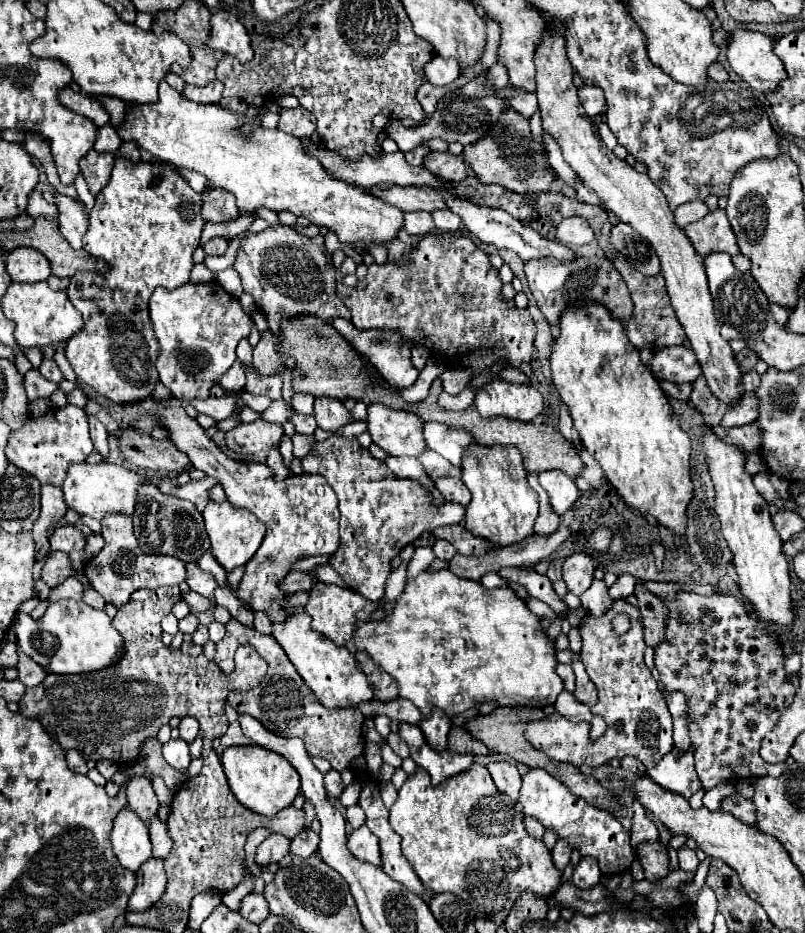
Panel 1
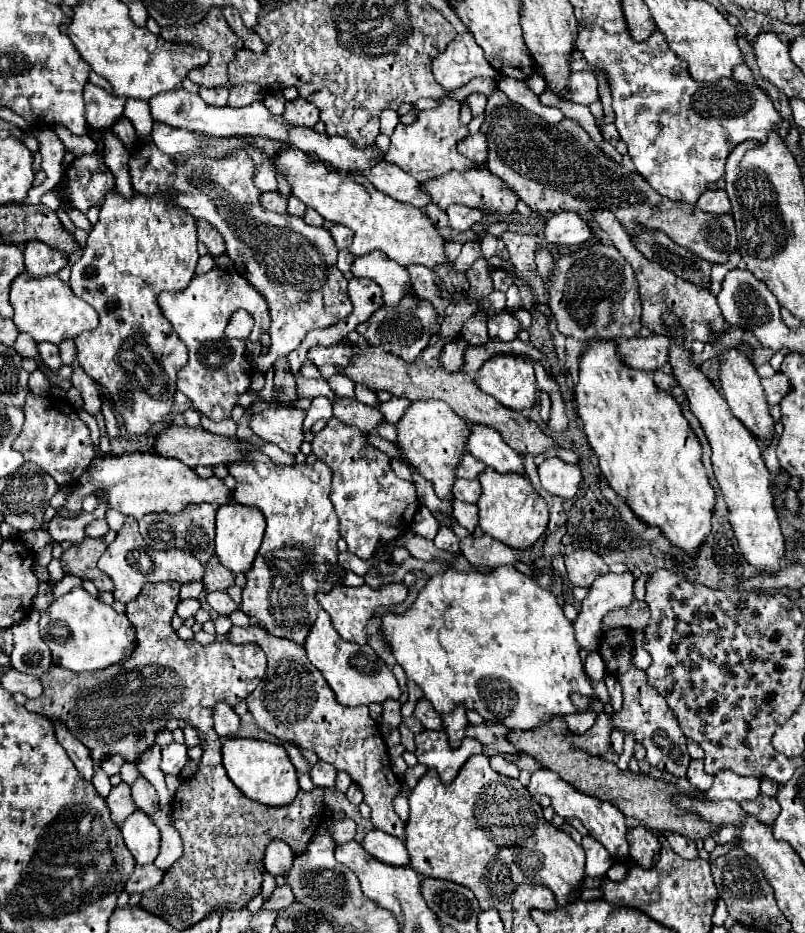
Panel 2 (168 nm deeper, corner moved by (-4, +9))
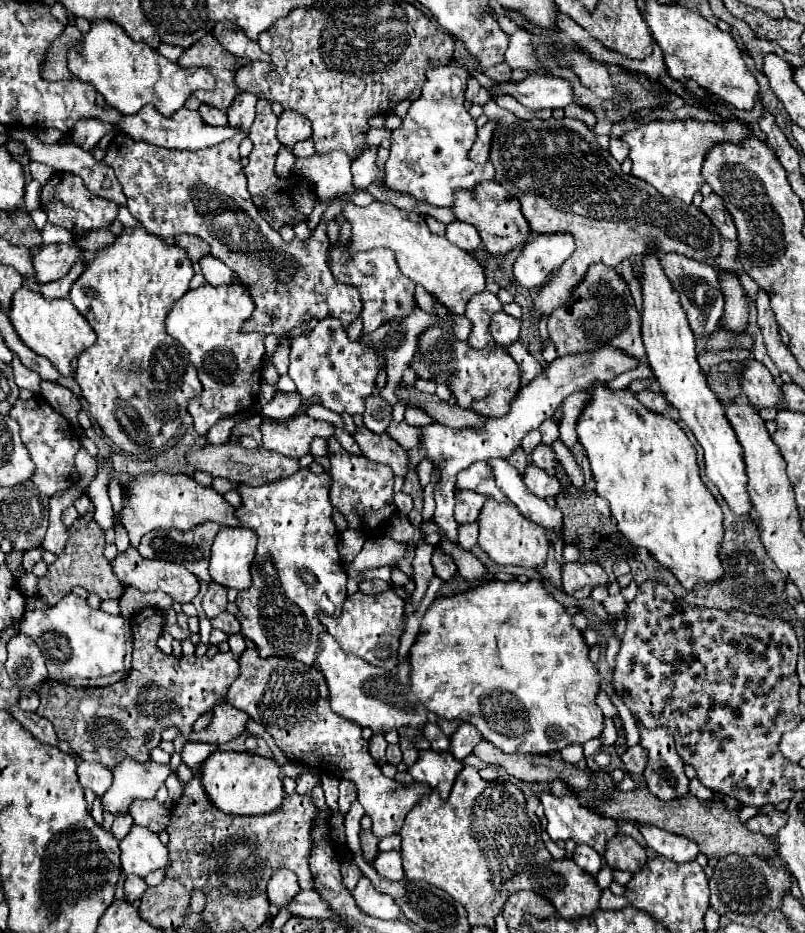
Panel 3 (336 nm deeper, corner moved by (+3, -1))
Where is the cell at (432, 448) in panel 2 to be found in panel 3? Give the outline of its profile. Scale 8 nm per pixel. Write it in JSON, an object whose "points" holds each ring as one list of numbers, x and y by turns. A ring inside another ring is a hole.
{"points":[[603,346,593,352,581,352,571,356,555,358,543,374,539,374,529,386,523,386,517,394,517,398,511,404,511,410,503,418,489,418,483,430,475,428,447,428,441,424,427,424,419,426,419,448,425,452,425,458,431,460,433,466,439,466,439,486,435,486,433,498,435,498,435,522,439,528,447,534,449,540,457,542,457,522,453,518,453,506,455,506,455,476,471,466,477,460,487,458,509,458,515,448,521,446,521,438,529,432,539,428,539,424,547,418,551,418,557,410,557,406,571,394,579,390,587,390,593,386,593,382,609,382,617,378,623,372,629,372,639,366,639,360,631,358,629,354,623,354,623,350,613,346]]}

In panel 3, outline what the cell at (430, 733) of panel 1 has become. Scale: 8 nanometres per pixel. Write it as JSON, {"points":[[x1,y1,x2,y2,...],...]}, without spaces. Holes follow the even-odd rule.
{"points":[[461,724,453,734,451,734,451,746,449,752,457,758,463,760,465,756,469,756,475,748,475,744,481,740,481,734,477,732,475,726,471,724]]}

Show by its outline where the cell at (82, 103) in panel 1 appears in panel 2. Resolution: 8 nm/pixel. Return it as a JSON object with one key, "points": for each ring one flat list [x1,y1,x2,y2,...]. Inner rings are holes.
{"points":[[86,84,84,88,84,104,86,104,86,124,92,130,102,130,102,128,110,128,124,110,124,102,126,98,120,96,112,96,110,92,94,86,94,84]]}

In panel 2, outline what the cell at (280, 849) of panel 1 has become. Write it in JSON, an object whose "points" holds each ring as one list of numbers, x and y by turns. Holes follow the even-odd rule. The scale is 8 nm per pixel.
{"points":[[272,840,266,848,266,858,264,858,264,868,272,876,288,876,290,868,294,862,294,852,282,844,280,840]]}

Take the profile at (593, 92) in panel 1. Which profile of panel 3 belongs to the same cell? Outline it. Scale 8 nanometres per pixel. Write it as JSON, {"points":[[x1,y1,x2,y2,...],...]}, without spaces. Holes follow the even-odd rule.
{"points":[[527,76,521,82,499,82,491,96,511,94,529,110,555,110,573,104,575,94,571,82,559,76]]}

